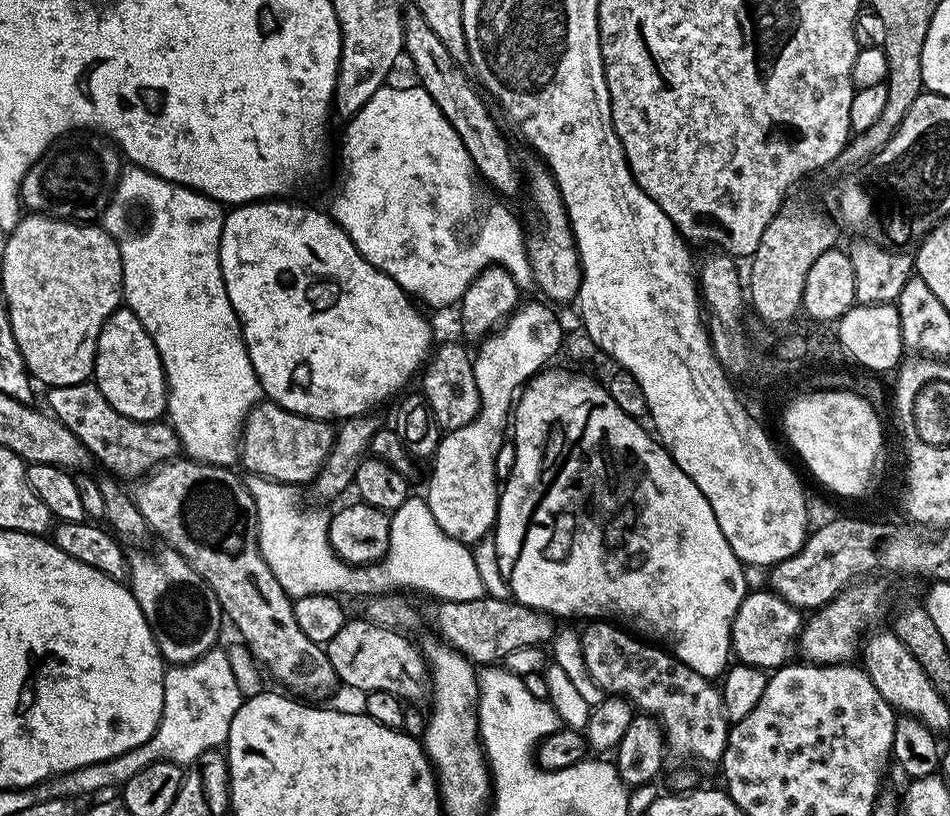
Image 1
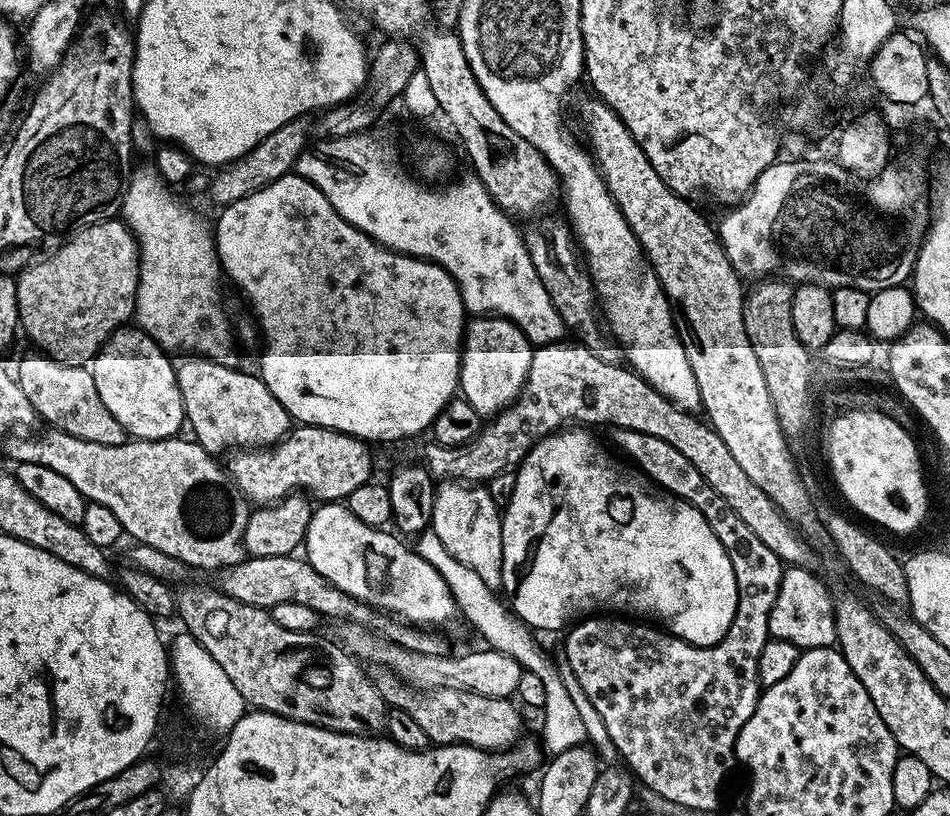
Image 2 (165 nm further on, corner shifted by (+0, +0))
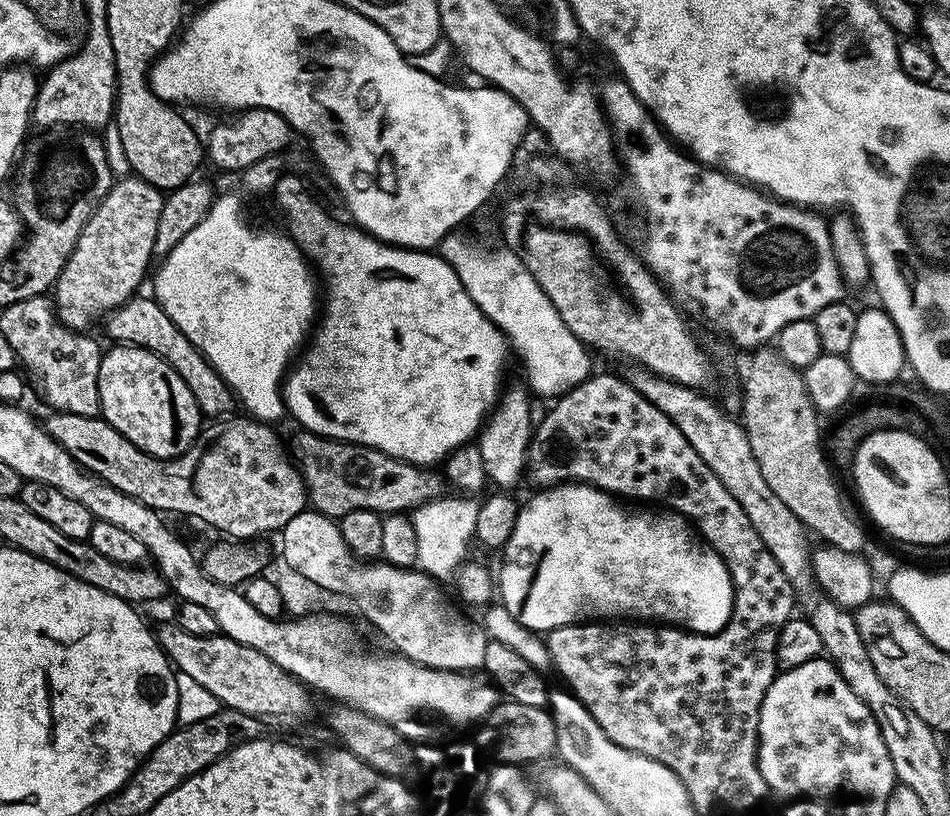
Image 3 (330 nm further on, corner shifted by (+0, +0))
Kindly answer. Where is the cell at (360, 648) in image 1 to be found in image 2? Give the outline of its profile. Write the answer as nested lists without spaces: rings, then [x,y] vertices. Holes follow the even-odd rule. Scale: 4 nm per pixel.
[[[387,670],[375,673],[374,679],[387,704],[406,710],[406,714],[410,714],[410,718],[416,719],[418,726],[426,730],[433,745],[469,744],[496,754],[499,748],[513,748],[522,739],[523,732],[520,731],[524,728],[524,720],[520,717],[521,709],[515,699],[507,696],[483,696],[465,688],[445,686],[436,686],[433,692],[415,692],[411,683]]]

